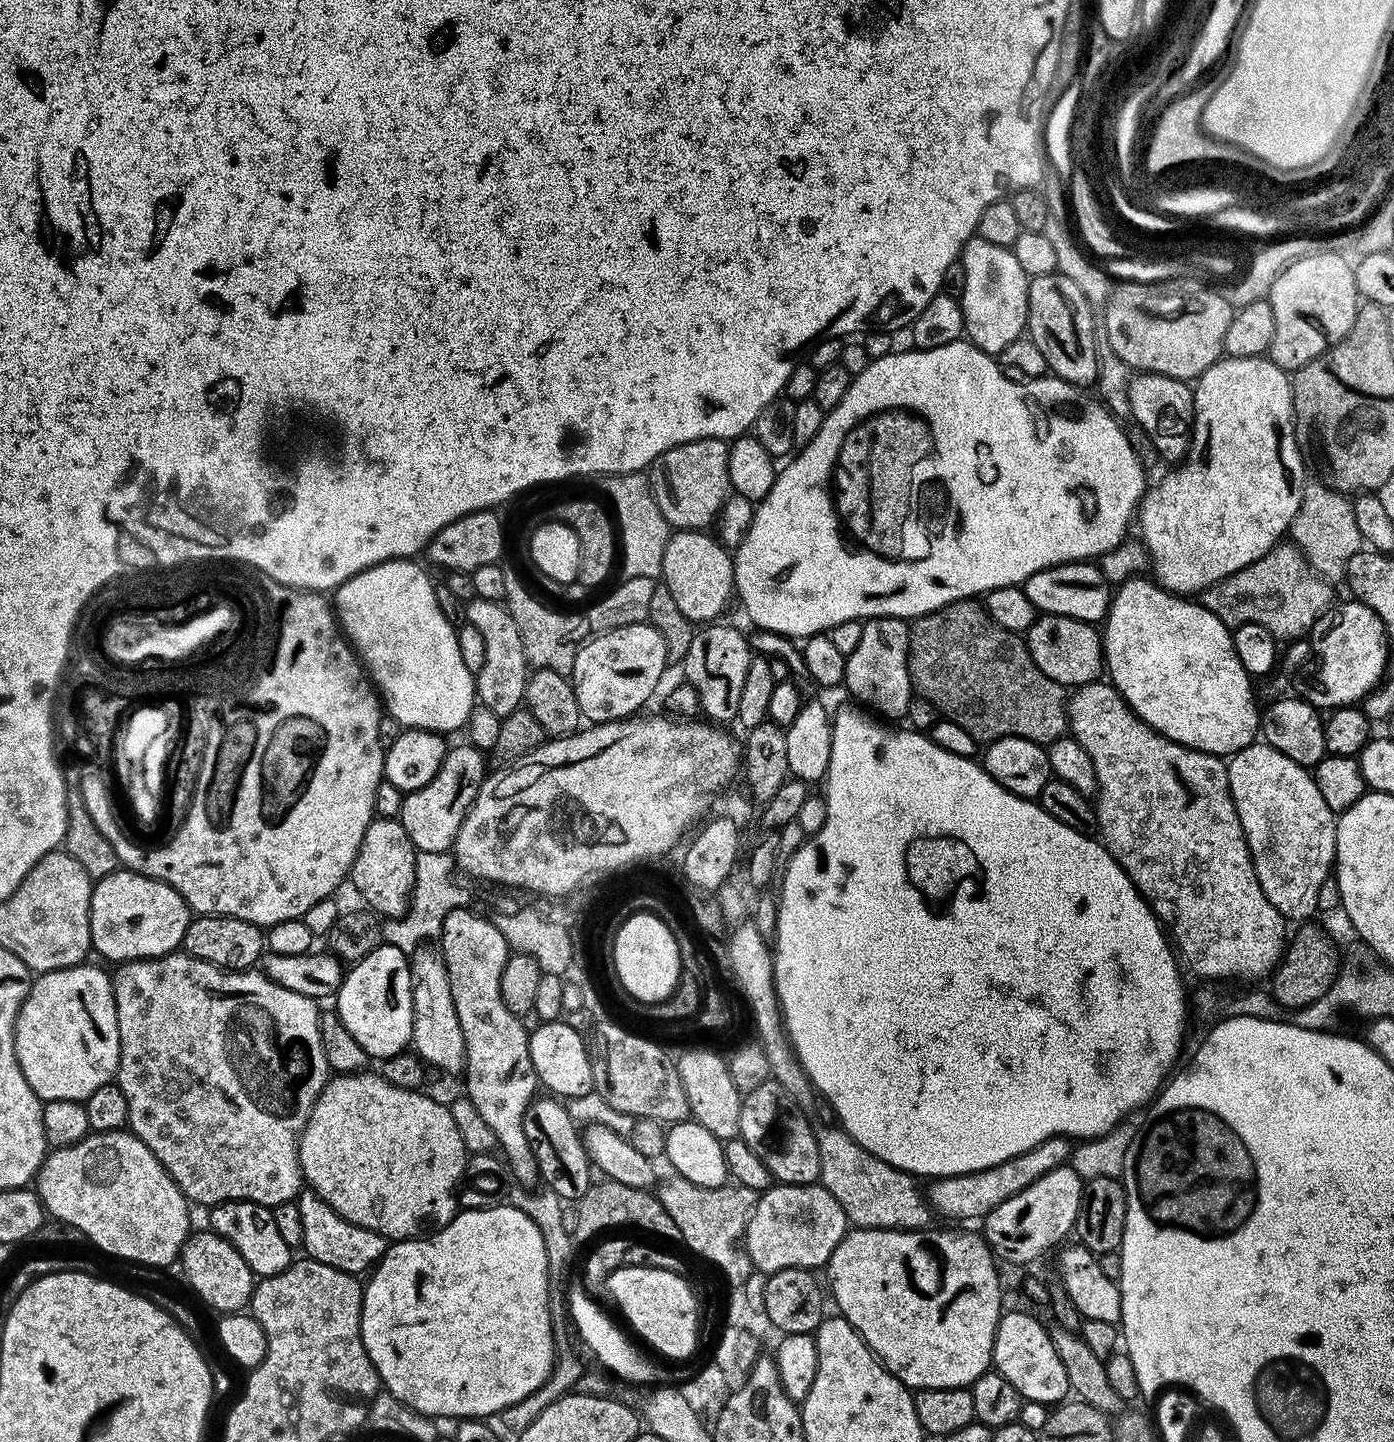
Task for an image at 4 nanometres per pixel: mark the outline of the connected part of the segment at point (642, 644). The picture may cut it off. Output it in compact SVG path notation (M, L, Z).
M652 622L628 624L589 640L576 653L570 673L583 719L588 722L607 722L639 713L643 709L640 707L659 686L667 664L668 644Z

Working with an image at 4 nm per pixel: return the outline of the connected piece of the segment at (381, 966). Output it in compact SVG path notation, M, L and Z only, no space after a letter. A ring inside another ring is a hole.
M381 943L380 947L375 948L370 954L366 954L366 958L355 961L355 963L347 969L344 981L340 983L340 991L337 992L334 997L334 1003L336 1003L336 1005L334 1005L334 1011L336 1015L340 1017L342 1026L346 1026L346 1030L350 1030L350 1034L354 1034L354 1039L358 1042L358 1046L362 1046L362 1050L366 1050L369 1057L387 1058L405 1051L412 1043L412 970L409 957L402 950L398 950L398 946Z

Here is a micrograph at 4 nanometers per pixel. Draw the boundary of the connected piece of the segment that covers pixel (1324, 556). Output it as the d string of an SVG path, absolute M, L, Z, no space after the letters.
M1319 480L1307 481L1303 488L1302 505L1288 531L1291 541L1303 553L1308 564L1336 588L1345 583L1346 563L1364 546L1352 503L1347 495L1326 487Z

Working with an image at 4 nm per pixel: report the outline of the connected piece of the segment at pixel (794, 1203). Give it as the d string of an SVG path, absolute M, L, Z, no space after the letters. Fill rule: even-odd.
M773 1183L759 1193L756 1205L748 1219L744 1231L744 1249L752 1259L753 1269L760 1274L771 1274L787 1268L807 1268L820 1270L827 1265L834 1250L842 1242L849 1231L850 1225L842 1206L821 1186L814 1184L782 1184Z

